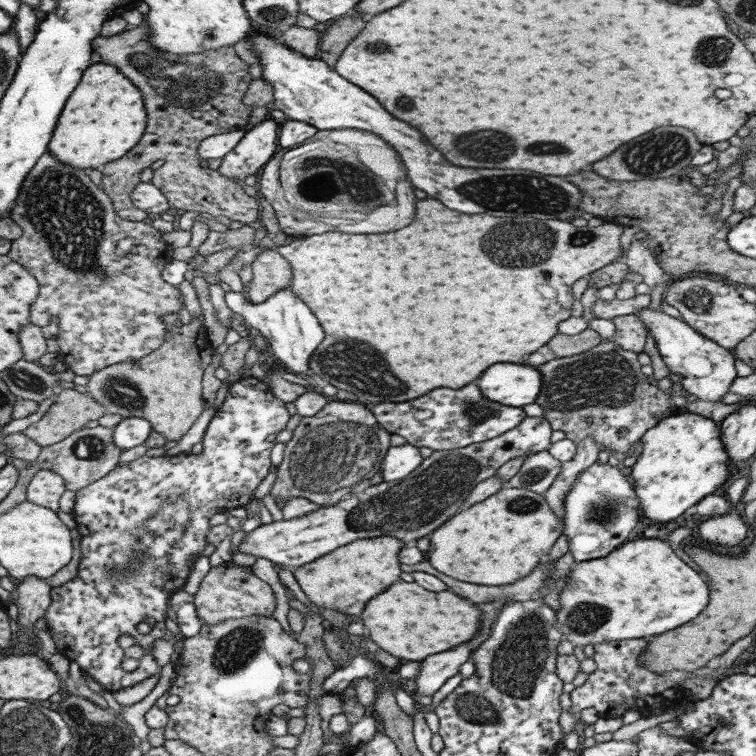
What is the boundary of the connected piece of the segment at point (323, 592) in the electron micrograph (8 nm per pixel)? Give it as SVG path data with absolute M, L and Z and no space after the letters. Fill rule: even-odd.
M391 536L353 540L294 568L292 574L301 592L316 607L333 610L341 615L359 616L367 600L399 580L401 570L397 562L398 554L401 547L406 545Z

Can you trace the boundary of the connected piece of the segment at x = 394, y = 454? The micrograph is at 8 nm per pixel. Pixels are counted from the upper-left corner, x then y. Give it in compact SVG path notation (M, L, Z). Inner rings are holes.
M411 444L389 446L379 470L382 480L388 483L398 481L414 471L422 460L417 447Z

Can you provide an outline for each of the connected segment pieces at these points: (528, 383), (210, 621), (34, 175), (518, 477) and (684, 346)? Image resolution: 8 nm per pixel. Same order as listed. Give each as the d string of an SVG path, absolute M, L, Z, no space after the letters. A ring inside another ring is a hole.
M493 364L476 386L481 397L503 406L522 407L535 403L541 384L541 374L535 366L522 364Z
M226 561L210 567L200 581L197 592L192 596L195 615L203 625L212 626L230 619L248 617L272 618L275 610L275 598L269 584L253 575L248 567L242 567Z
M46 151L37 159L34 168L31 168L31 171L25 176L21 188L19 188L19 194L15 198L15 206L11 208L11 212L8 215L20 226L21 236L19 236L19 240L14 239L10 242L10 250L6 255L27 270L40 287L39 291L37 291L35 302L31 304L29 323L42 327L47 326L51 322L51 318L56 319L57 333L53 336L59 347L56 360L67 364L66 370L71 370L75 374L74 376L89 376L93 372L101 370L101 368L119 362L137 360L143 358L143 356L147 356L149 352L153 352L164 340L165 323L163 322L163 316L167 316L167 314L179 314L182 306L182 297L175 285L171 285L161 279L161 269L170 261L173 252L173 249L162 240L162 234L158 230L155 230L148 220L131 222L131 220L126 221L119 218L112 208L111 199L101 188L95 186L89 180L86 172L60 163L59 160L55 160Z
M546 450L539 451L523 458L521 468L507 480L506 484L542 494L559 472L559 460L553 458Z
M641 307L641 309L637 309L635 315L639 316L646 332L649 332L649 336L653 338L655 348L668 371L679 376L678 384L685 392L703 402L721 402L721 397L729 393L731 384L737 376L733 367L733 352L725 350L707 337L701 336L682 319L671 317L661 310Z

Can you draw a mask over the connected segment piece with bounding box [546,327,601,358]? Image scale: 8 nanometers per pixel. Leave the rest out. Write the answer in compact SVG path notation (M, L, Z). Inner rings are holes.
M588 327L577 334L565 335L555 333L553 338L547 342L547 347L555 355L555 358L574 356L580 352L585 352L601 341L599 334Z

